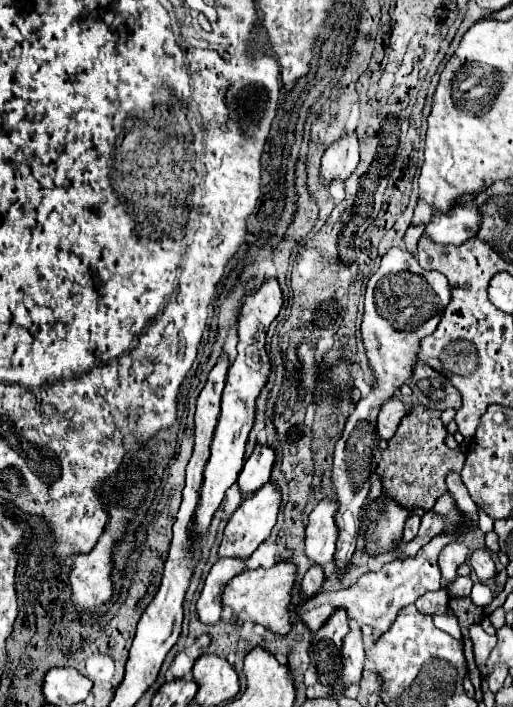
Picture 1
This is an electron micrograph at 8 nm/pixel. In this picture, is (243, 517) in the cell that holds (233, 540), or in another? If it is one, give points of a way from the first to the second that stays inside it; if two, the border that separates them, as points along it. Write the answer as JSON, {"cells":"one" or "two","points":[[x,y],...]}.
{"cells":"one","points":[[242,529]]}

